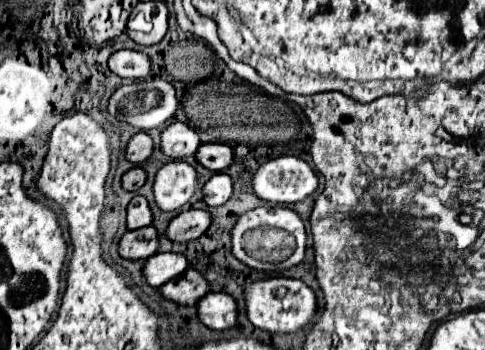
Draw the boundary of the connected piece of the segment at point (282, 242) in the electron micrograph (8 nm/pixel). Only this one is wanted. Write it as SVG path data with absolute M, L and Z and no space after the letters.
M257 207L239 217L231 231L233 255L251 269L281 271L305 261L307 233L301 217L287 207Z

